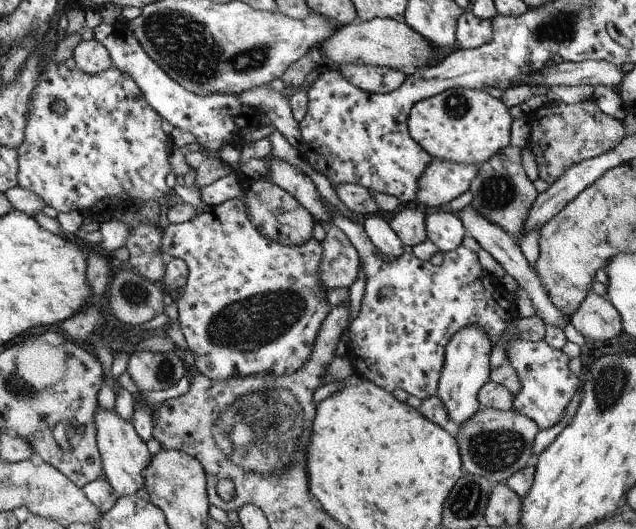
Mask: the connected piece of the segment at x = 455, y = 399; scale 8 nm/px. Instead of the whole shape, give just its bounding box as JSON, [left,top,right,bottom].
[436,325,492,429]

